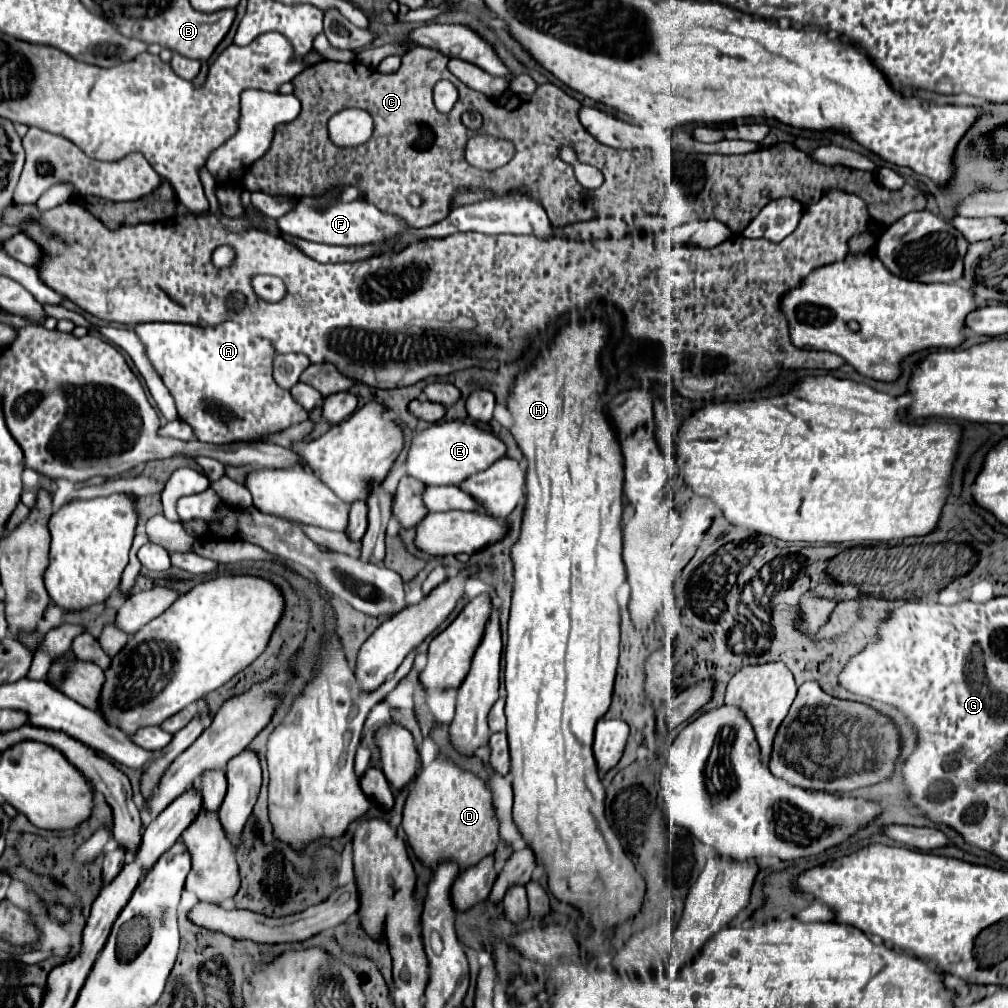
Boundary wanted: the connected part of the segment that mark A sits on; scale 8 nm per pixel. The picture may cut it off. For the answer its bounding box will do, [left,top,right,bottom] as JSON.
[132,323,308,443]

